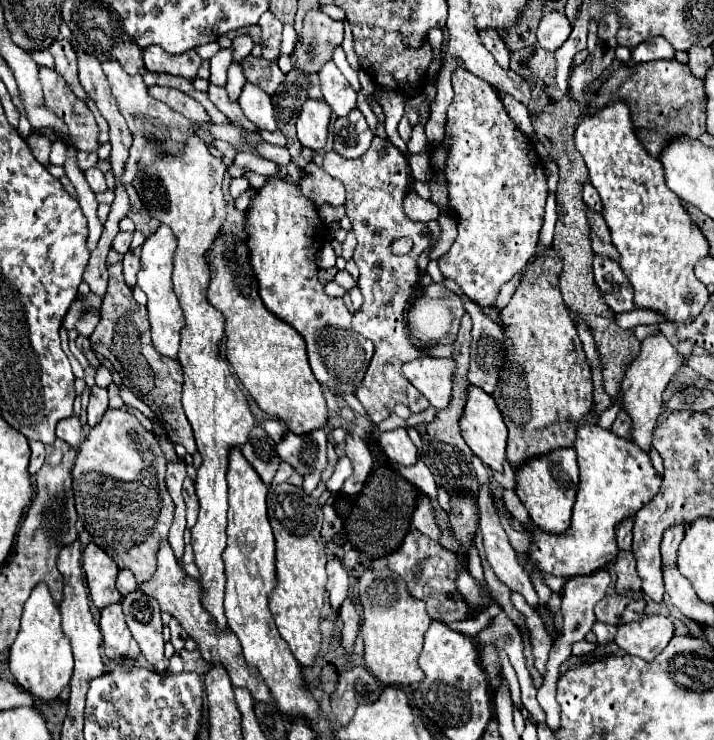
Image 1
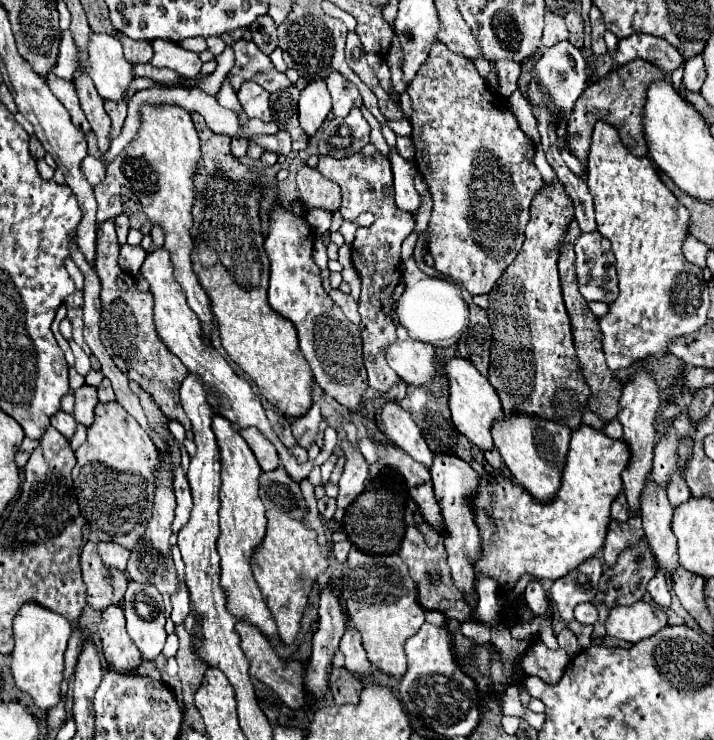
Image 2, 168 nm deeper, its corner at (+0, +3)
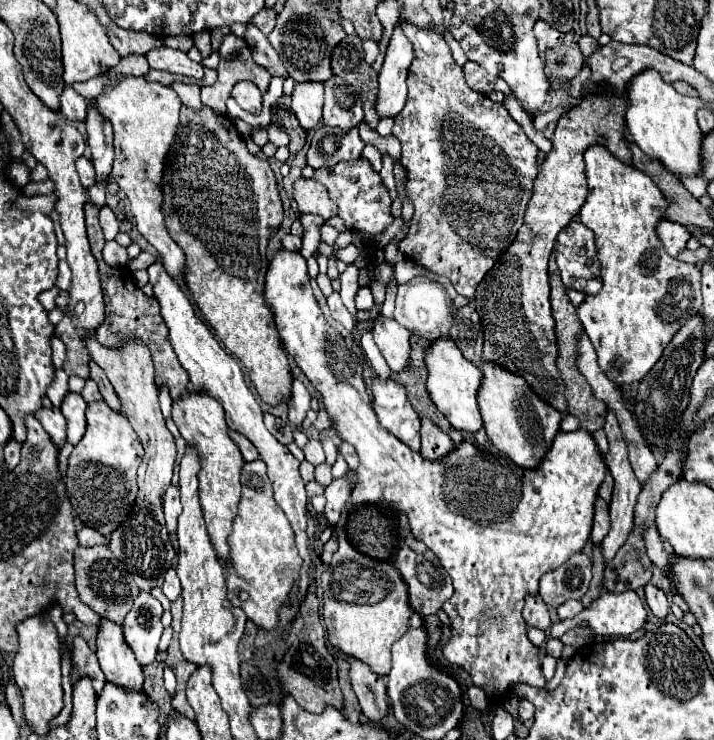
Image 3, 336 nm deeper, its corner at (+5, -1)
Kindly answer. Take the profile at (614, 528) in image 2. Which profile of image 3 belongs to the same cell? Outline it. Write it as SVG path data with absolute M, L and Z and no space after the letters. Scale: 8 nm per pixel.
M597 500L595 504L595 520L593 520L593 532L591 532L591 542L595 546L601 546L603 536L607 536L611 528L611 518L609 518L609 506L605 504L605 500Z

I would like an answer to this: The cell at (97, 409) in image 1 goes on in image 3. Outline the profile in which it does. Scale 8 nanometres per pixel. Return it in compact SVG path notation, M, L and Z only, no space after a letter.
M69 392L61 404L61 412L67 418L67 442L71 444L77 444L85 434L85 410L83 396L75 392Z

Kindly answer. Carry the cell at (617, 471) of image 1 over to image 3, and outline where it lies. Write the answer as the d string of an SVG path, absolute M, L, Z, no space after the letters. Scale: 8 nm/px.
M285 248L275 252L265 278L263 296L275 316L275 324L287 354L321 394L323 406L339 436L353 444L357 450L361 460L357 478L359 484L353 488L351 502L355 506L391 504L397 510L403 510L409 518L413 536L439 558L441 566L453 578L455 594L443 604L443 610L453 622L453 636L443 648L445 658L465 668L471 674L475 686L483 688L491 702L499 702L509 692L511 684L523 682L535 688L543 688L547 680L541 672L539 648L531 644L525 634L527 624L521 616L521 610L525 596L537 592L541 576L559 568L575 552L581 552L591 536L595 500L599 498L599 488L607 474L607 466L593 436L583 430L559 432L541 466L533 472L515 466L511 460L491 448L481 450L469 442L461 442L451 454L445 456L445 460L429 462L419 452L411 452L403 442L399 442L379 424L363 382L361 362L345 338L341 338L341 334L327 324L309 284L307 262L299 252L289 252Z

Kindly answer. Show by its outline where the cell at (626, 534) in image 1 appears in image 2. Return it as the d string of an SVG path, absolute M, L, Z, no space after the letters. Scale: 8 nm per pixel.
M618 494L612 502L612 518L616 520L628 520L628 504L624 500L624 494Z

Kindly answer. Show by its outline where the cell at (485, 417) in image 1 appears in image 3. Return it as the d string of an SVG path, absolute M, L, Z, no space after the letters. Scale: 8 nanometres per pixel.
M441 338L431 344L431 348L425 354L427 364L427 390L431 394L431 400L439 408L439 412L449 420L449 424L461 432L479 432L483 422L477 406L477 390L481 384L481 368L467 362L465 356L459 352L455 342L451 338Z

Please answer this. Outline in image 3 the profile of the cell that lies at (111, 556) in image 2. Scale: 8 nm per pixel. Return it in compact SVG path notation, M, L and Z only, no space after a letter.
M81 528L77 532L77 538L79 538L79 544L81 546L93 546L93 544L107 544L107 538L105 536L99 536L99 532L91 530L91 528Z

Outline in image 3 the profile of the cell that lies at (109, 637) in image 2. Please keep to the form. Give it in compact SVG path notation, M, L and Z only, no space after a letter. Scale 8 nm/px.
M103 618L97 632L97 658L105 678L127 690L143 690L143 670L123 640L121 626Z

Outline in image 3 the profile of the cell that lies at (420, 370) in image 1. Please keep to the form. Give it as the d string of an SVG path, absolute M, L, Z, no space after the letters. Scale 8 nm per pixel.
M379 316L373 322L371 332L373 332L375 344L379 346L381 356L387 360L389 368L393 372L403 372L403 368L407 368L407 364L409 364L411 334L403 326L399 326L395 320L387 320L383 316Z

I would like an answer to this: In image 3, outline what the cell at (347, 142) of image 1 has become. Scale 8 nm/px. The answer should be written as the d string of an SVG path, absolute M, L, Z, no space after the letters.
M321 126L315 130L309 150L307 150L307 164L311 168L323 168L323 166L335 166L343 160L355 160L361 156L363 140L359 140L359 132L355 128L349 128L347 132L341 132L339 128Z

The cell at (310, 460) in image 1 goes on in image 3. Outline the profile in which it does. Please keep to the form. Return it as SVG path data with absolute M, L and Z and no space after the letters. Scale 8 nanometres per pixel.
M295 380L293 382L293 394L291 394L289 402L287 402L289 404L289 422L295 428L299 428L303 424L305 414L309 412L309 402L311 402L311 396L309 396L307 388L299 380Z

